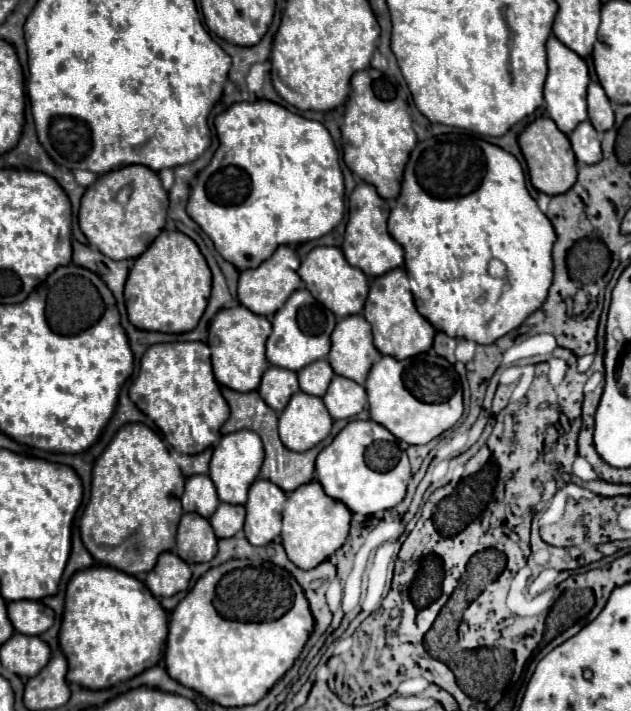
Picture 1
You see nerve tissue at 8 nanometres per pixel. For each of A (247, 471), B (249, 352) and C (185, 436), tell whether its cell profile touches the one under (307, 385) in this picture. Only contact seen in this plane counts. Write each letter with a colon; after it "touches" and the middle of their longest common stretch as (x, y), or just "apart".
A: apart
B: apart
C: apart

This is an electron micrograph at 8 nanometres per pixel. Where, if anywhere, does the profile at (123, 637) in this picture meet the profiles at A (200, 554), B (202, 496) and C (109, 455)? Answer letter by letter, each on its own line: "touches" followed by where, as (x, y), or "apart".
A: apart
B: apart
C: touches (117, 569)

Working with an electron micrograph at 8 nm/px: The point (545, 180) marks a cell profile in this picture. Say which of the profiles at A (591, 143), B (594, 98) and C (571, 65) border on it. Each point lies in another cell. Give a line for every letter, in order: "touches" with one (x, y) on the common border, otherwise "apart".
A: touches (572, 149)
B: apart
C: touches (555, 123)

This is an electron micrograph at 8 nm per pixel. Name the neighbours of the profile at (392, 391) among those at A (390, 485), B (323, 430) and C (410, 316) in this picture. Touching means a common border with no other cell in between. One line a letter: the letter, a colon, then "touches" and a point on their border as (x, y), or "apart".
A: touches (389, 431)
B: apart
C: touches (406, 357)

